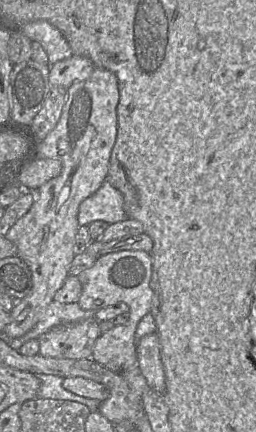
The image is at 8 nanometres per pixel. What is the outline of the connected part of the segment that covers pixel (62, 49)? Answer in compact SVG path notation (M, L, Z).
M46 20L29 22L16 31L20 31L31 41L37 41L42 45L47 53L49 65L74 55L60 30Z

